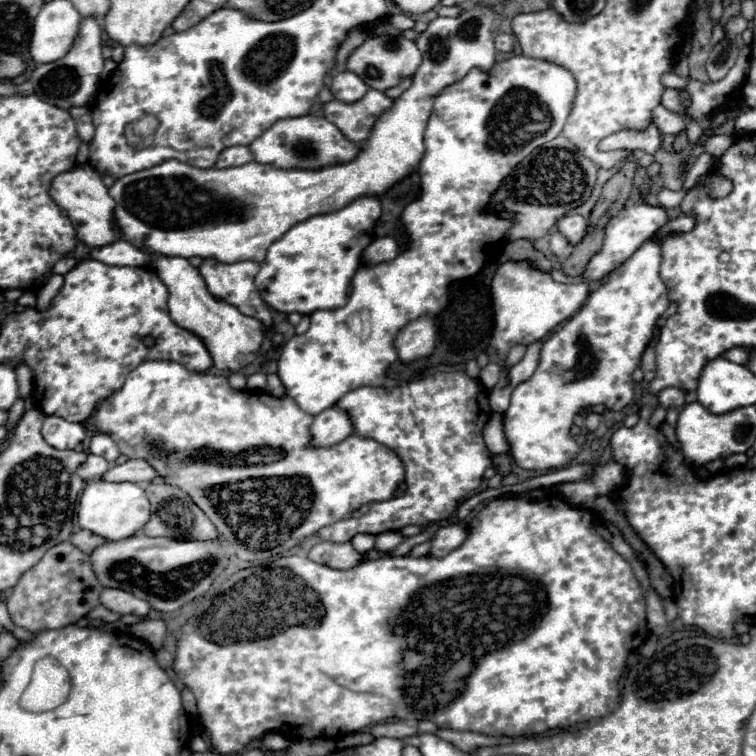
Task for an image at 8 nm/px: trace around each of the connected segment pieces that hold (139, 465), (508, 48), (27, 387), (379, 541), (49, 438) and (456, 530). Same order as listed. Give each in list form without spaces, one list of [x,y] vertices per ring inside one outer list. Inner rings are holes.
[[[126,460],[124,464],[112,466],[100,480],[108,482],[138,482],[148,484],[156,478],[154,468],[146,460]]]
[[[498,34],[494,38],[494,42],[496,42],[496,50],[500,50],[500,52],[512,52],[514,36],[510,36],[510,34]]]
[[[20,364],[16,366],[16,376],[18,376],[18,390],[20,390],[20,398],[28,398],[32,392],[32,372],[28,366]]]
[[[384,532],[380,536],[376,536],[376,550],[380,552],[390,552],[394,550],[398,544],[404,542],[404,536],[400,532]]]
[[[58,416],[44,418],[44,440],[58,450],[76,448],[84,440],[84,436],[86,436],[86,428],[82,424],[72,424]]]
[[[458,524],[438,528],[436,534],[430,538],[430,554],[428,556],[444,558],[448,552],[458,548],[466,540],[466,534],[468,532],[464,528],[460,528]]]

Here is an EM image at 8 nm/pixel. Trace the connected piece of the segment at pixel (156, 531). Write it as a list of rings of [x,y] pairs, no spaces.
[[[150,484],[146,488],[146,494],[152,504],[152,518],[142,530],[146,536],[168,536],[174,540],[214,540],[218,538],[214,524],[182,490],[168,486],[168,484]]]

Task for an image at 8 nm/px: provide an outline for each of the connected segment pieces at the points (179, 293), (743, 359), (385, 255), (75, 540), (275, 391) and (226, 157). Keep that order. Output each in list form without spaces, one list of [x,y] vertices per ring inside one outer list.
[[[158,256],[158,262],[152,262],[152,268],[158,270],[160,280],[168,286],[170,300],[168,300],[168,310],[170,318],[190,330],[192,334],[200,336],[214,360],[214,366],[222,372],[238,372],[246,368],[248,364],[254,362],[254,352],[258,354],[266,330],[260,320],[252,316],[244,316],[236,306],[226,304],[224,300],[216,300],[204,286],[204,280],[200,272],[190,266],[186,258],[168,258],[168,256]]]
[[[732,348],[732,350],[724,352],[722,356],[730,362],[736,362],[736,364],[746,364],[750,360],[750,352],[746,348]]]
[[[382,236],[376,238],[362,256],[364,264],[378,264],[384,260],[392,260],[398,254],[398,244],[392,236]]]
[[[78,530],[78,532],[74,532],[72,536],[70,536],[70,540],[68,540],[72,546],[76,546],[76,548],[80,548],[82,552],[92,552],[96,546],[100,546],[100,544],[104,544],[104,540],[100,538],[100,536],[96,536],[96,534],[92,534],[92,532],[88,532],[88,530]]]
[[[268,374],[268,388],[266,388],[266,392],[272,394],[272,396],[278,396],[278,398],[286,396],[286,390],[284,390],[278,374]]]
[[[232,146],[232,148],[226,148],[218,162],[216,162],[216,168],[230,168],[230,166],[244,166],[248,162],[252,162],[254,156],[250,152],[248,146]]]

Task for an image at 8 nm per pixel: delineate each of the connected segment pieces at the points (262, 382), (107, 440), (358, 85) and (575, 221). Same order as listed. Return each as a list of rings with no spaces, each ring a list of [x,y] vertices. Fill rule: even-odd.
[[[254,372],[248,376],[248,390],[264,390],[266,388],[266,374]]]
[[[94,434],[90,440],[90,452],[104,456],[108,462],[114,462],[120,456],[116,442],[108,434]]]
[[[338,72],[334,78],[332,78],[332,86],[330,86],[330,92],[334,94],[336,100],[340,102],[356,102],[360,100],[366,92],[368,92],[368,86],[354,74],[354,72]]]
[[[564,216],[558,224],[556,230],[570,242],[570,244],[578,244],[582,240],[582,236],[586,234],[588,228],[588,220],[584,216]]]

